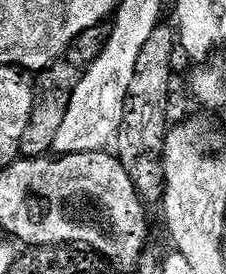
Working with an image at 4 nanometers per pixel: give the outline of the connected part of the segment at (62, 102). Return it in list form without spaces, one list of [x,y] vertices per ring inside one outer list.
[[[105,27],[89,28],[87,32],[75,38],[47,68],[37,73],[34,80],[32,118],[24,130],[24,138],[20,138],[20,153],[23,157],[42,158],[53,149],[57,131],[68,112],[68,102],[72,102],[72,94],[76,86],[80,86],[86,71],[97,62],[102,47],[106,44],[107,35]]]

